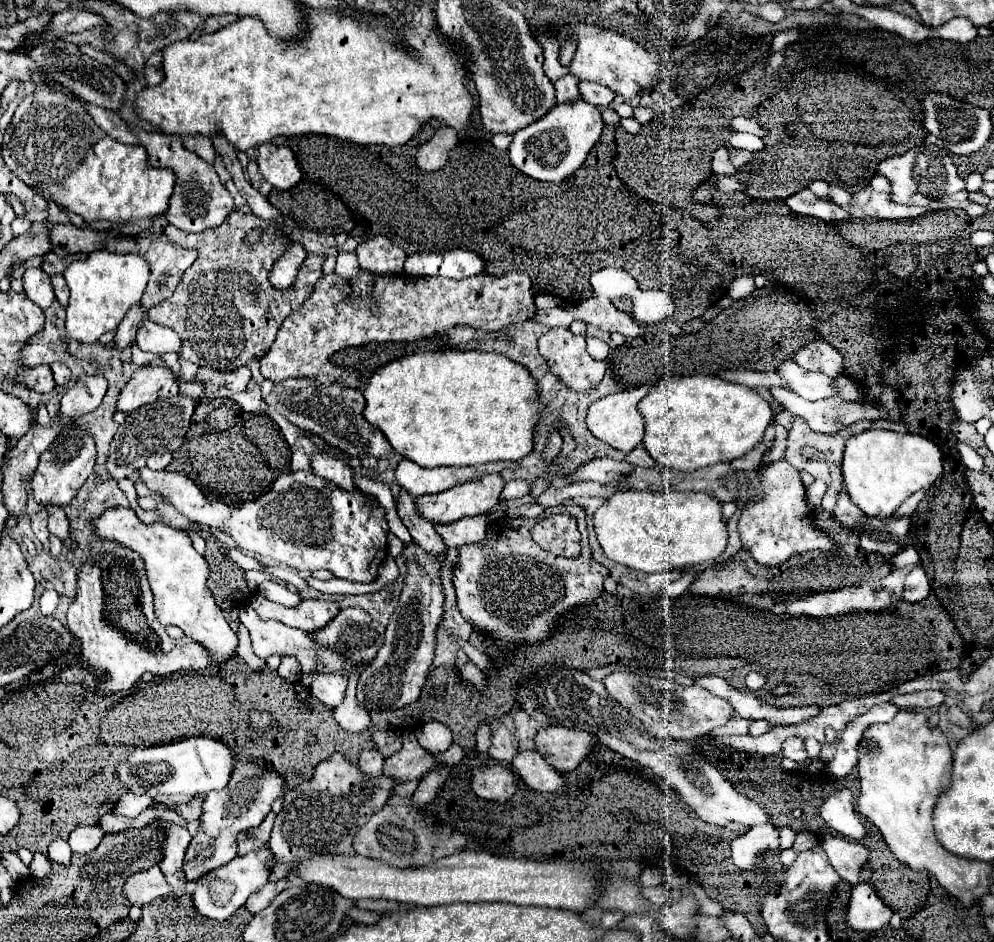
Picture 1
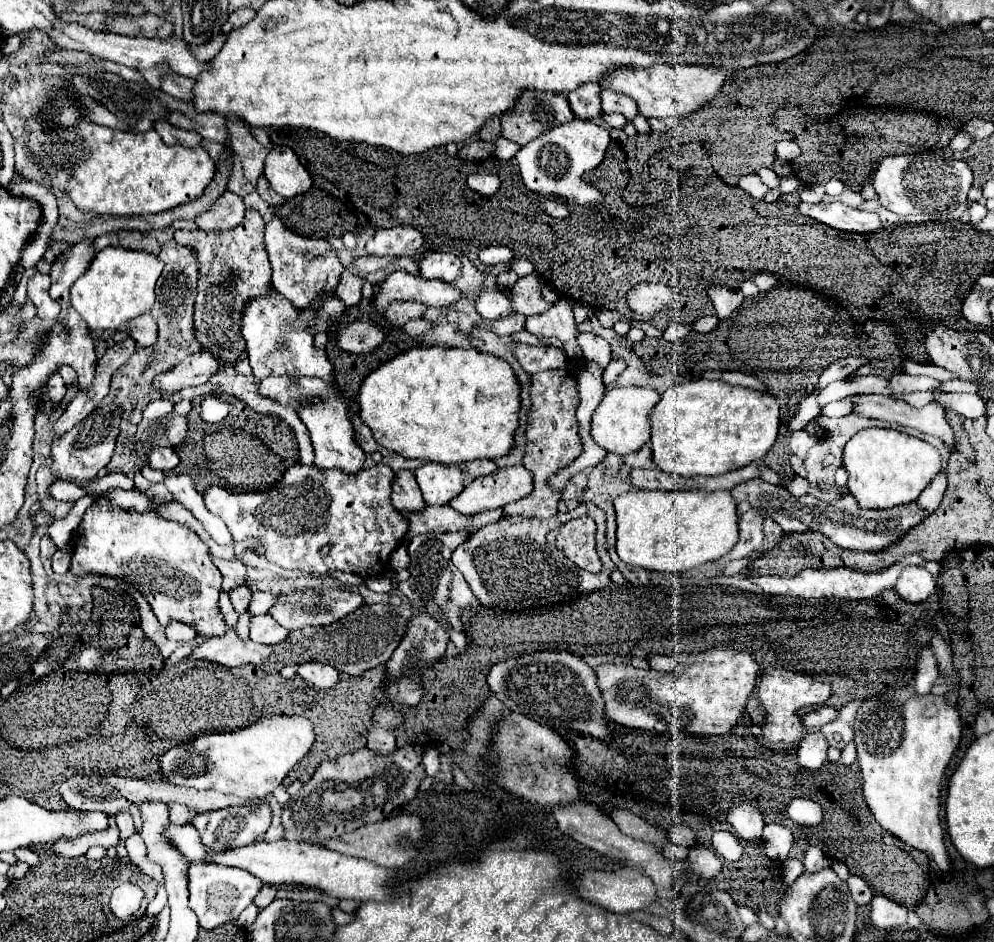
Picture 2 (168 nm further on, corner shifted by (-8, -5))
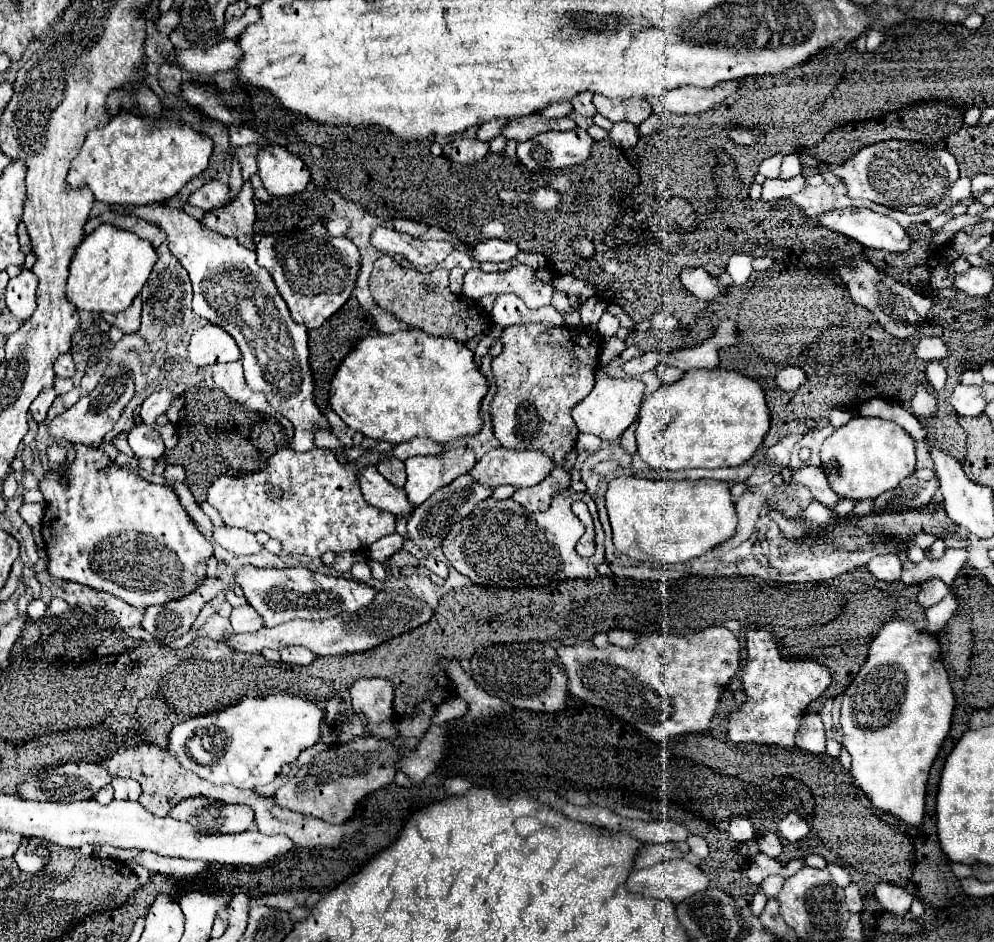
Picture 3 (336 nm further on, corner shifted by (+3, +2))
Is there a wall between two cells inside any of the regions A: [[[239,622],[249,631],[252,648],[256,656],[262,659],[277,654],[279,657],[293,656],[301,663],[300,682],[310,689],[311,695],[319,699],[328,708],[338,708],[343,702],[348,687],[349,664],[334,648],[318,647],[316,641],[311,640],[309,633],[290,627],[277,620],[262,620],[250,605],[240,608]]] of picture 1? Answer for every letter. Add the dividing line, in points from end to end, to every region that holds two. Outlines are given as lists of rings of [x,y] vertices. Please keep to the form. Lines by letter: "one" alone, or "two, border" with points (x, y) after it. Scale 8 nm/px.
A: two, border (347, 675), (316, 670), (311, 674), (310, 687)

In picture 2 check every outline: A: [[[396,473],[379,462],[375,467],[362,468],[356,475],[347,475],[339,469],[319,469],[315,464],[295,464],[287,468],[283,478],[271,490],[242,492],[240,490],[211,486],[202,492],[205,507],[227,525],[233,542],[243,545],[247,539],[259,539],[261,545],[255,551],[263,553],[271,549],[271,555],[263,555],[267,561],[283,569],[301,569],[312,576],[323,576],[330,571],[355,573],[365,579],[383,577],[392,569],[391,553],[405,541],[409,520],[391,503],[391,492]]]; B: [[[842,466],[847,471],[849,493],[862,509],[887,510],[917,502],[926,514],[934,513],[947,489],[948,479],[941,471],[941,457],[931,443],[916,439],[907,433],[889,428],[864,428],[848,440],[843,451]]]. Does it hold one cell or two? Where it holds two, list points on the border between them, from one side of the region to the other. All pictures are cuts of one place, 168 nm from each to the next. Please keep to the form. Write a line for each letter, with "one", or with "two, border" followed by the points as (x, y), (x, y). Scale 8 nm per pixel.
A: one
B: two, border (939, 472), (920, 493), (917, 501)

